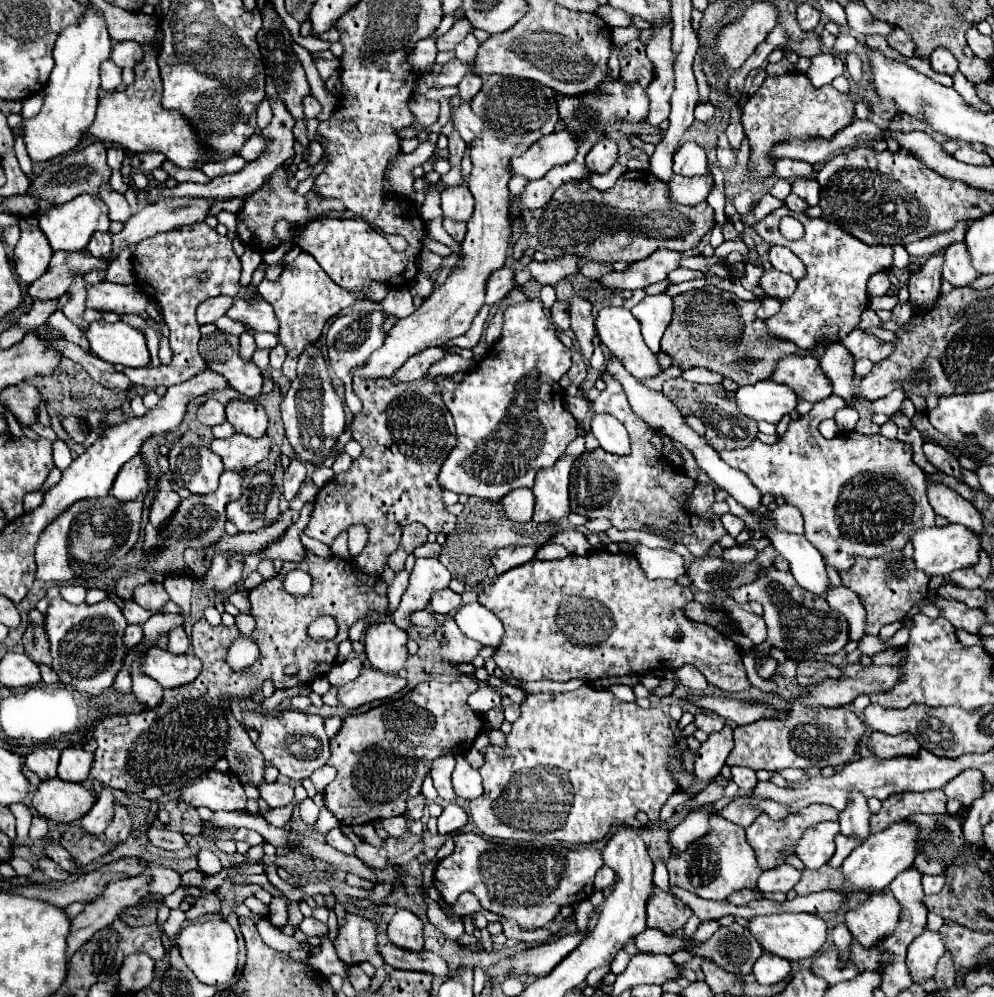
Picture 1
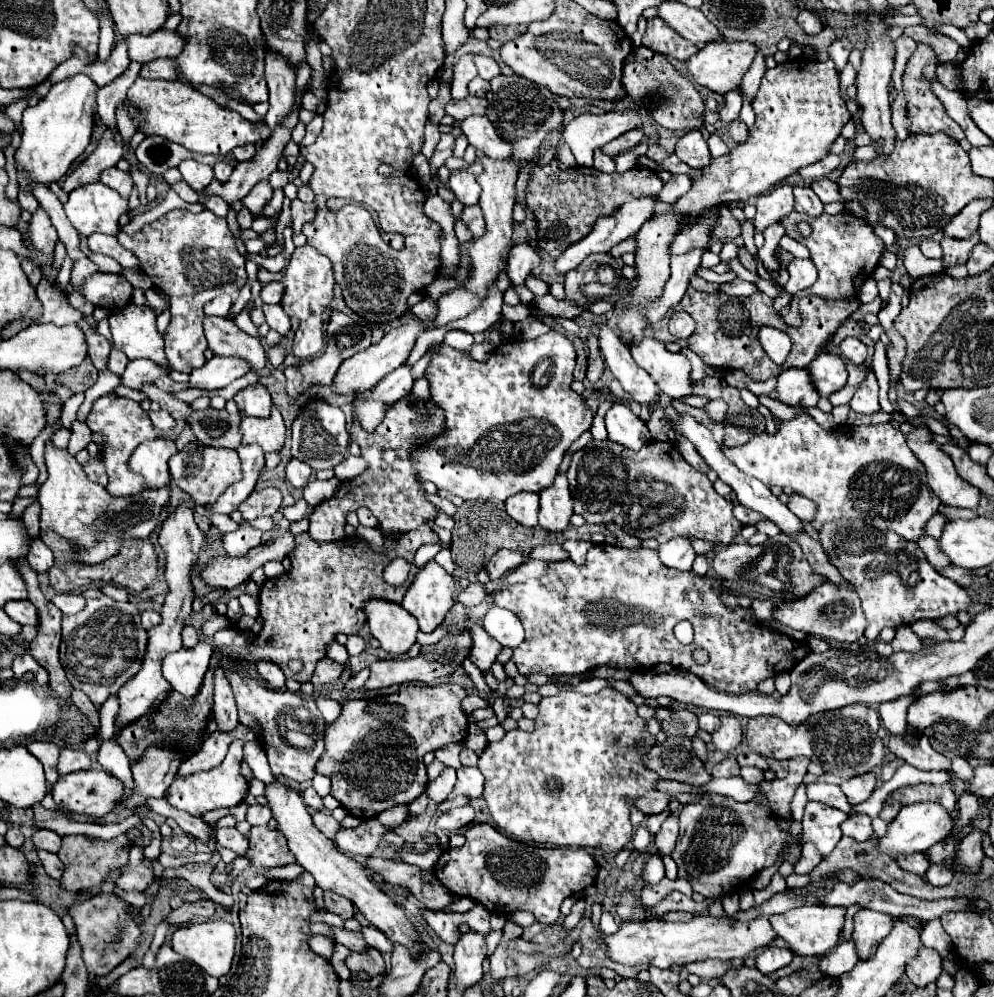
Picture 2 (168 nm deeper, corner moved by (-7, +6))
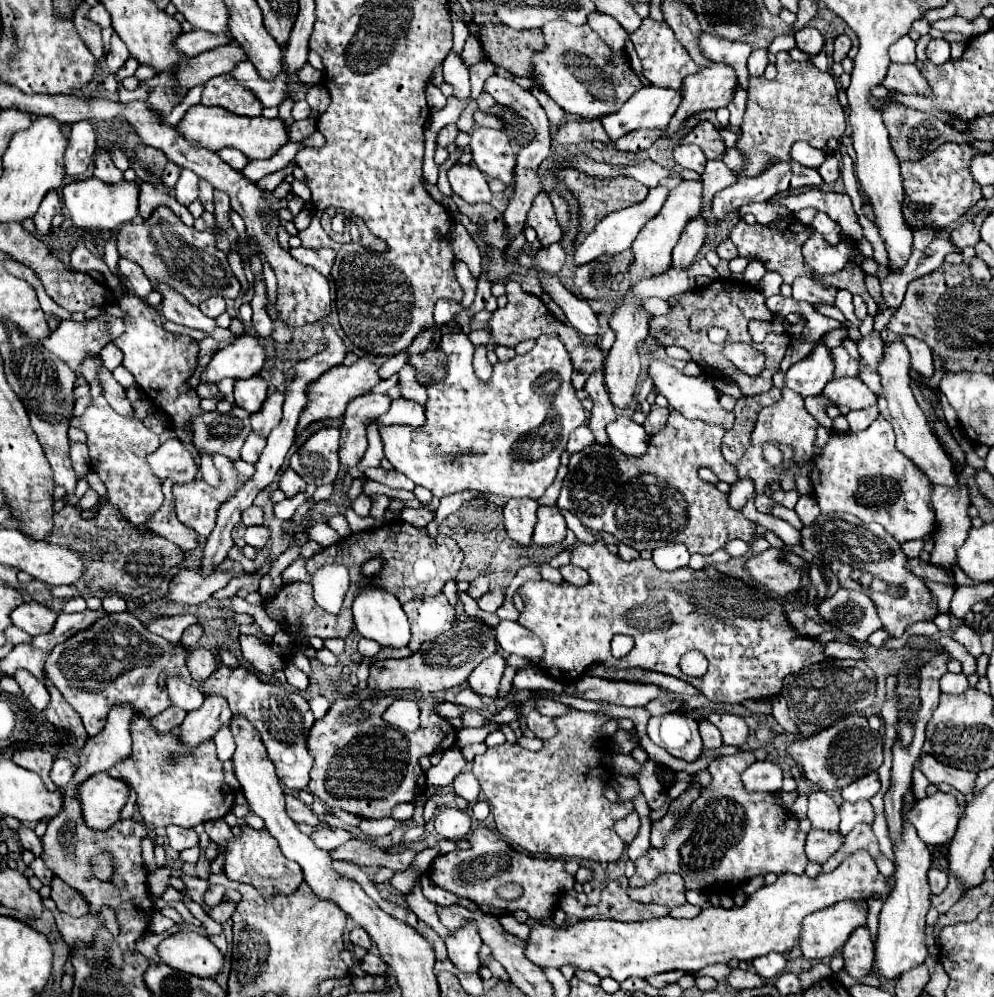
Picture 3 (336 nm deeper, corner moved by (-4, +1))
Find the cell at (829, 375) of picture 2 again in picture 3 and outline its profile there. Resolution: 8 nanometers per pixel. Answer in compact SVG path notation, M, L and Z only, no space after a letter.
M859 377L831 379L823 389L823 395L839 405L847 405L849 409L867 409L877 405L875 393Z

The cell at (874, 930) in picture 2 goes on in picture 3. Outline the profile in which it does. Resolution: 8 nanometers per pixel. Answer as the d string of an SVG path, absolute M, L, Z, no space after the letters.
M867 927L855 929L841 953L845 959L843 969L855 979L863 979L873 967L873 943L869 929Z

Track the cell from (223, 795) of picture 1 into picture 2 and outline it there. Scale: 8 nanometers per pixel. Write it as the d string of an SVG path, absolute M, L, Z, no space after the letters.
M234 740L230 744L230 750L224 758L224 762L218 768L212 768L212 770L206 770L206 772L196 772L188 778L174 780L172 786L166 792L168 802L174 808L186 810L194 816L202 816L204 812L214 810L214 808L230 808L230 806L240 804L248 794L248 780L240 774L240 764L244 760L242 758L242 746L244 746L244 740Z

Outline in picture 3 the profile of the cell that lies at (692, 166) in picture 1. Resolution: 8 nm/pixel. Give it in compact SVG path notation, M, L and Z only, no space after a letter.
M679 145L675 151L673 151L673 159L675 163L679 163L681 167L685 169L691 169L691 171L697 171L697 173L703 173L705 169L705 155L699 147L695 145Z

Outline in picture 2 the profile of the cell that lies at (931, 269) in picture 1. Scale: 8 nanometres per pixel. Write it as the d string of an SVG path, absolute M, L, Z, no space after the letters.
M972 234L968 240L954 240L954 238L944 238L940 244L942 244L942 250L944 250L944 256L942 256L942 264L952 264L952 266L960 266L960 264L966 264L968 256L970 256L970 250L974 244L978 244L978 234Z

